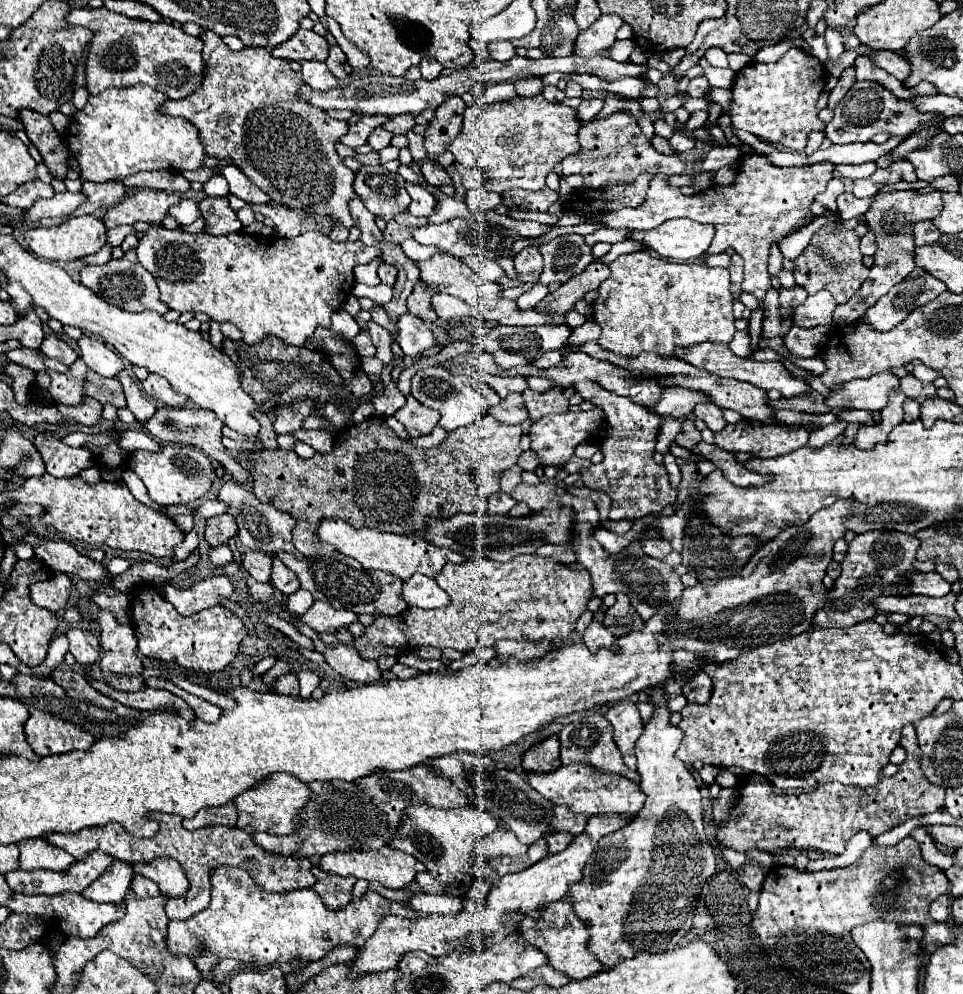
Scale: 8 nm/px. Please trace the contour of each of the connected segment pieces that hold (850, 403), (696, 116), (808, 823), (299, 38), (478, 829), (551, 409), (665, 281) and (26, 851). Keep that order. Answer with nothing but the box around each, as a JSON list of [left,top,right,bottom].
[[825,371,899,411],[685,111,709,137],[715,725,945,855],[271,29,329,61],[389,805,501,895],[523,387,569,423],[593,251,735,357],[19,839,75,871]]

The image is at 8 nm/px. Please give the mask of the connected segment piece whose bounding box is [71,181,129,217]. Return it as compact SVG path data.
M83 181L83 189L87 195L87 203L83 203L83 207L79 207L75 213L75 217L79 215L87 215L87 213L95 213L99 209L117 205L119 201L125 199L129 187L123 185L121 181L105 181L105 183L91 183L91 181Z

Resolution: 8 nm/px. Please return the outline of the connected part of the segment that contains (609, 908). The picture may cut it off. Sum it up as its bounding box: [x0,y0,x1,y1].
[569,683,761,969]

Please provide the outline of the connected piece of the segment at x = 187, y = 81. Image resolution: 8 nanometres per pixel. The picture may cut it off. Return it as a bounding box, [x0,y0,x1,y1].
[67,7,207,99]

